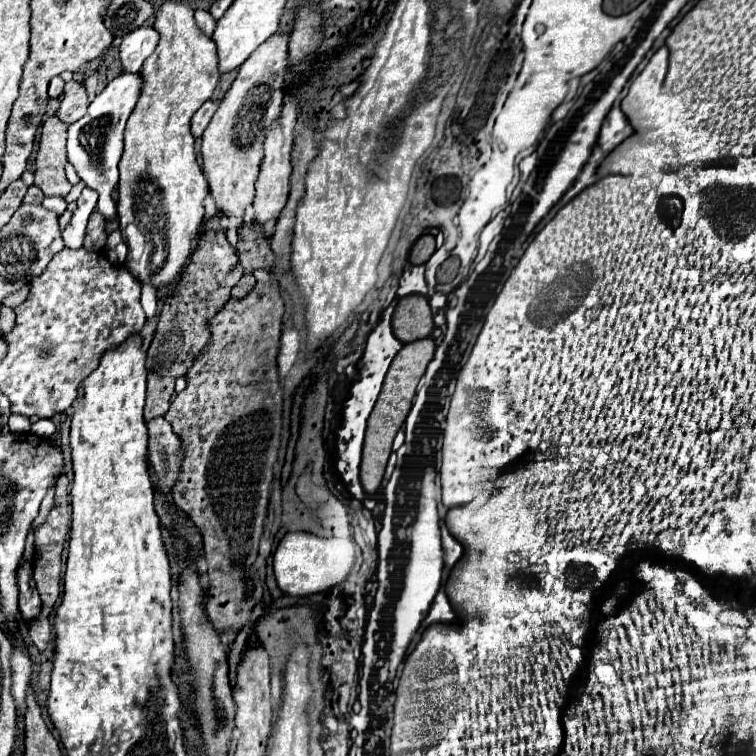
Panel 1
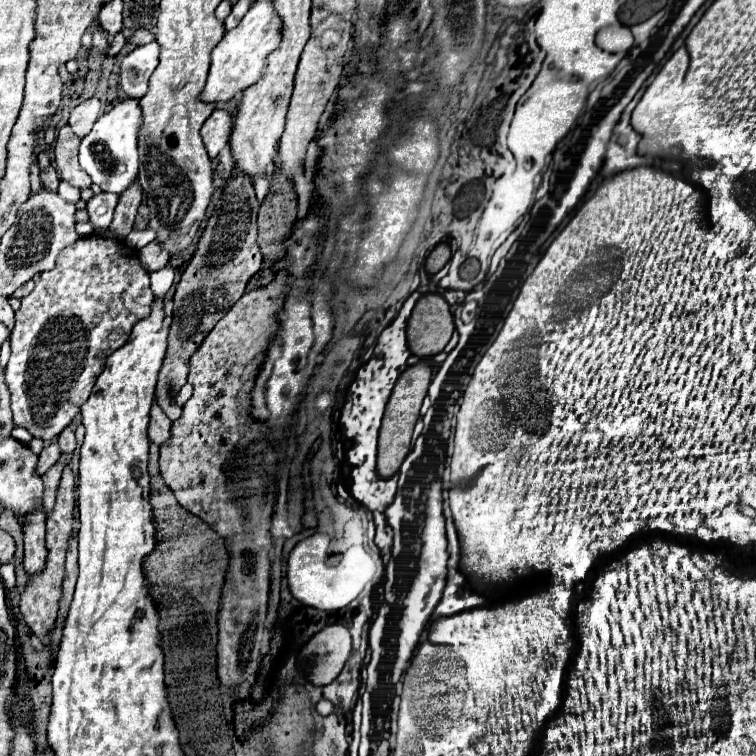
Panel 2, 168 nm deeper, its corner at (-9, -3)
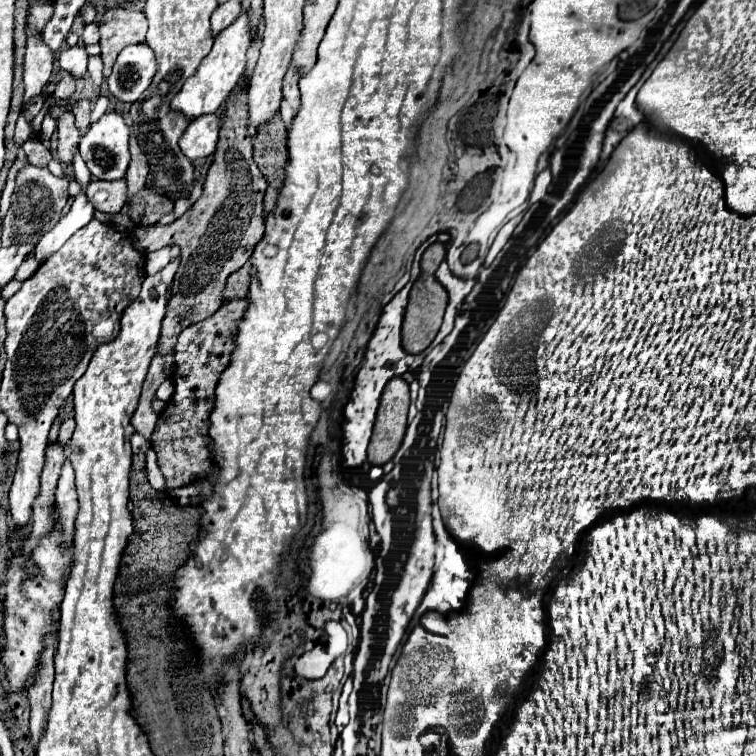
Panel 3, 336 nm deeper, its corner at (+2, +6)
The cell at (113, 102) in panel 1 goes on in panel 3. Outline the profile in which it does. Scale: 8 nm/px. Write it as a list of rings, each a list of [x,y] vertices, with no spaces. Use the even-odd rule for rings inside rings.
[[[107,111],[103,117],[99,117],[99,121],[91,123],[87,133],[79,141],[79,153],[95,179],[105,179],[105,181],[123,179],[131,159],[129,157],[129,127],[123,115],[117,111]]]

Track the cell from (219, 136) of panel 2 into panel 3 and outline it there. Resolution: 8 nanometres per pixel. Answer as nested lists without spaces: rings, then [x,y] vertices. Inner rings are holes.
[[[215,113],[201,115],[201,119],[193,119],[179,141],[181,151],[191,161],[213,155],[219,139],[219,129],[221,129],[221,119]]]

